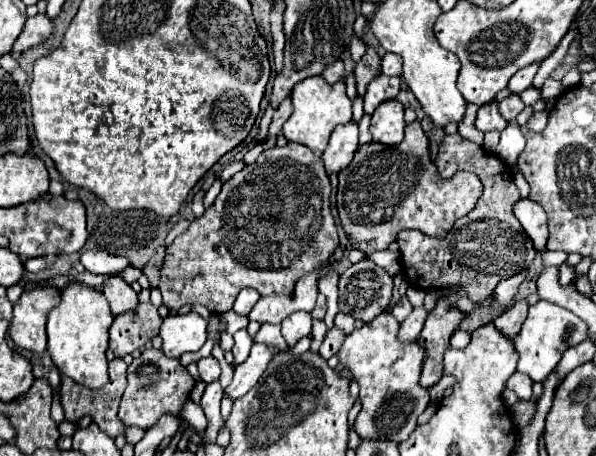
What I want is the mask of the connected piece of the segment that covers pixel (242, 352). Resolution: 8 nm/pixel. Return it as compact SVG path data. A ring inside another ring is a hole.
M238 330L238 332L234 334L234 340L236 340L236 344L234 344L234 348L232 348L232 354L234 354L232 366L242 364L242 362L248 358L250 348L252 348L252 338L250 338L250 334L248 334L246 330Z

